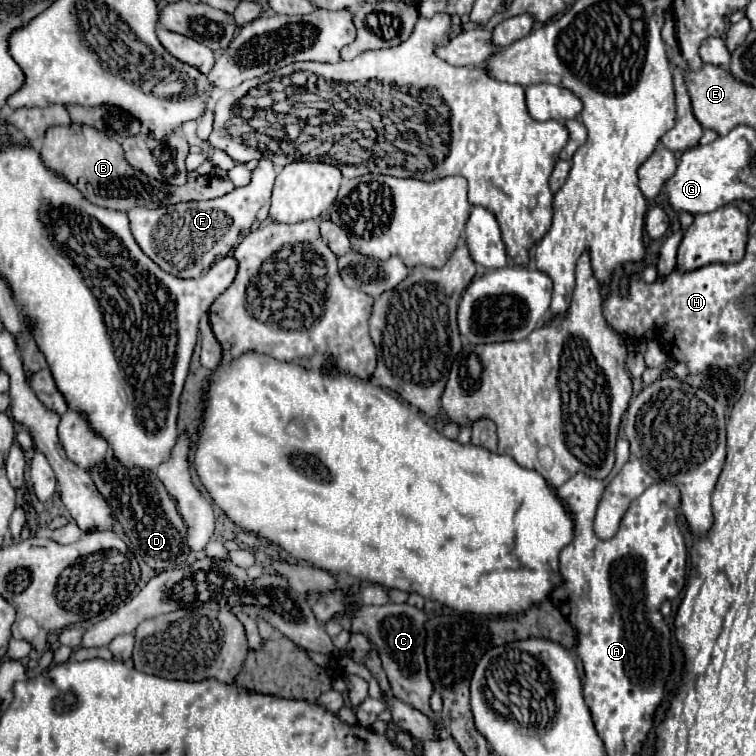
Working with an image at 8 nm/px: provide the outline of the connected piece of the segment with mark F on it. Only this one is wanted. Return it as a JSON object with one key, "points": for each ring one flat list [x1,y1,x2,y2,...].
{"points":[[260,159,260,167,252,173,250,185,234,189,224,197,212,201,164,205,158,209,134,207,128,211,132,235,138,241,140,249,162,271,182,279,200,277,216,259,226,257,228,251,238,243,240,235,254,225,258,209,270,201,274,177,274,165,268,159]]}

